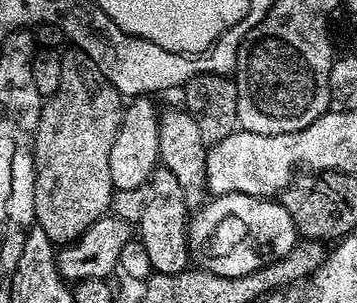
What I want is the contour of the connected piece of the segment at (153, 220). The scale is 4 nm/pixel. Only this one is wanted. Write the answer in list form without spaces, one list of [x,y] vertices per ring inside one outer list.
[[[157,167],[148,179],[146,194],[149,201],[145,203],[144,210],[140,213],[140,231],[138,227],[138,240],[141,247],[146,251],[148,264],[157,273],[180,273],[189,268],[188,253],[190,246],[188,243],[188,227],[190,224],[190,206],[184,197],[182,186],[178,183],[169,169]]]

